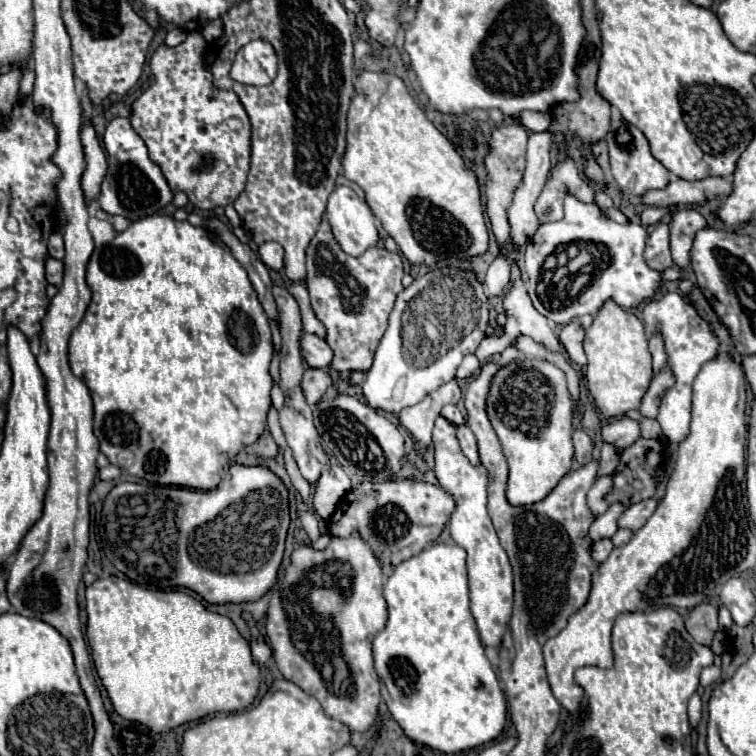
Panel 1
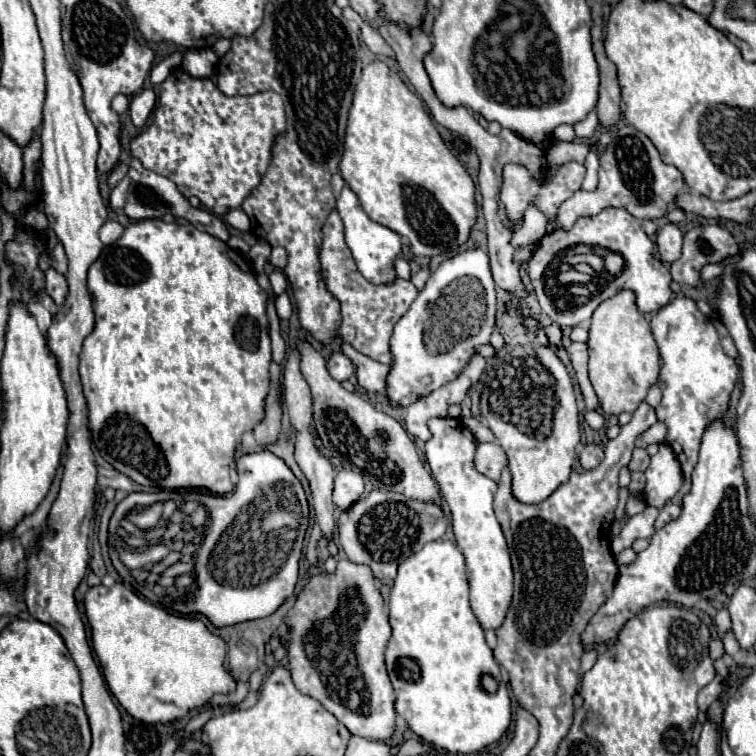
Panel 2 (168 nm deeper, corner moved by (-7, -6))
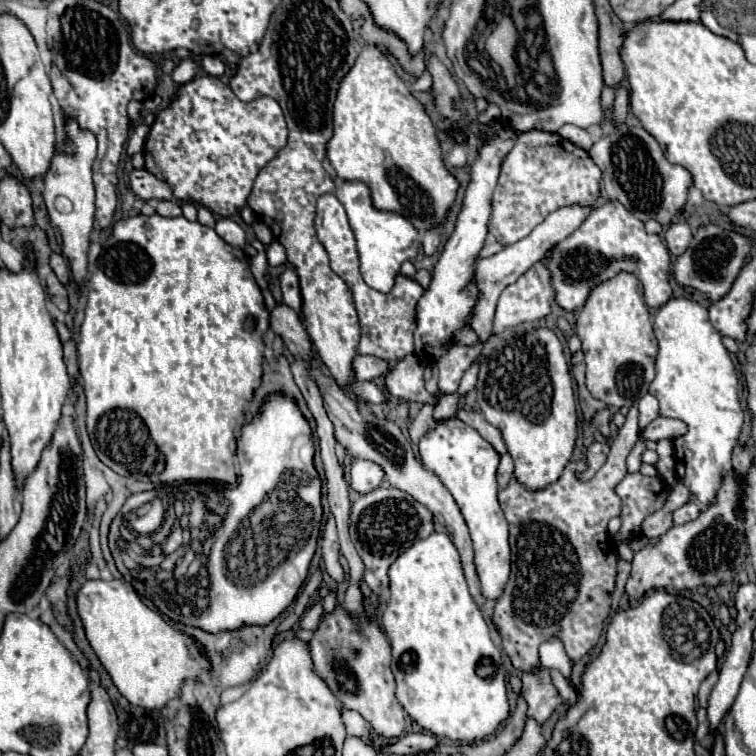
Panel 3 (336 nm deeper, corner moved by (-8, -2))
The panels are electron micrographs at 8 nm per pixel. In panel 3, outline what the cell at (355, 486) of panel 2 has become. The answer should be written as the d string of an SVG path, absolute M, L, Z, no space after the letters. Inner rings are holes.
M354 460L350 466L350 486L360 494L378 488L384 476L386 476L384 468L370 460Z

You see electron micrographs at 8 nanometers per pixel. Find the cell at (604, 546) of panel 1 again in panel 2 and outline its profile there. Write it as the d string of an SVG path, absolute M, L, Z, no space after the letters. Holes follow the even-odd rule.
M647 506L641 514L635 514L635 516L627 518L625 526L621 528L621 532L611 538L611 552L613 552L615 558L619 556L621 550L629 548L635 538L649 538L655 532L653 520L657 518L657 512L659 512L657 508Z

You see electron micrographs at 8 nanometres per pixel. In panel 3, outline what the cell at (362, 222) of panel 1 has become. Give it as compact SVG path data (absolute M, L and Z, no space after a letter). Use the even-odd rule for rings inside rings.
M338 182L334 194L344 204L348 222L356 236L360 272L364 276L364 282L378 292L390 292L390 288L394 286L394 276L398 274L402 262L416 258L420 250L420 232L412 226L408 218L400 216L398 212L374 208L370 188L364 182Z

